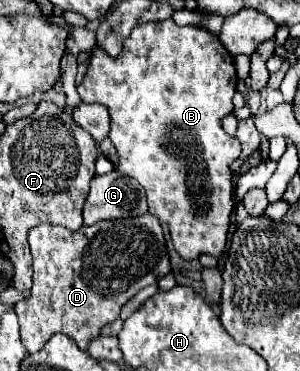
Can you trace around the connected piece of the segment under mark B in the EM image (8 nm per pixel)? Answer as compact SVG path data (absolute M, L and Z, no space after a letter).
M172 19L166 21L158 21L158 23L144 23L138 25L128 39L122 45L122 53L118 57L110 57L102 47L94 47L90 61L88 61L88 69L86 75L82 79L82 83L78 85L78 93L82 97L84 103L102 103L108 107L110 113L110 139L120 155L118 161L118 171L124 175L134 177L138 183L142 183L142 187L146 189L146 197L148 197L148 213L156 215L160 221L164 221L170 229L170 237L174 243L174 249L180 253L182 259L198 259L200 255L214 255L220 257L226 249L226 239L228 239L228 229L230 229L230 215L234 209L234 185L232 185L232 171L230 165L240 157L240 141L232 135L228 135L222 129L222 119L226 115L232 113L234 105L232 105L232 95L236 91L236 69L234 69L234 57L226 51L226 47L220 43L220 39L216 35L212 35L210 31L202 29L202 27L178 27Z

